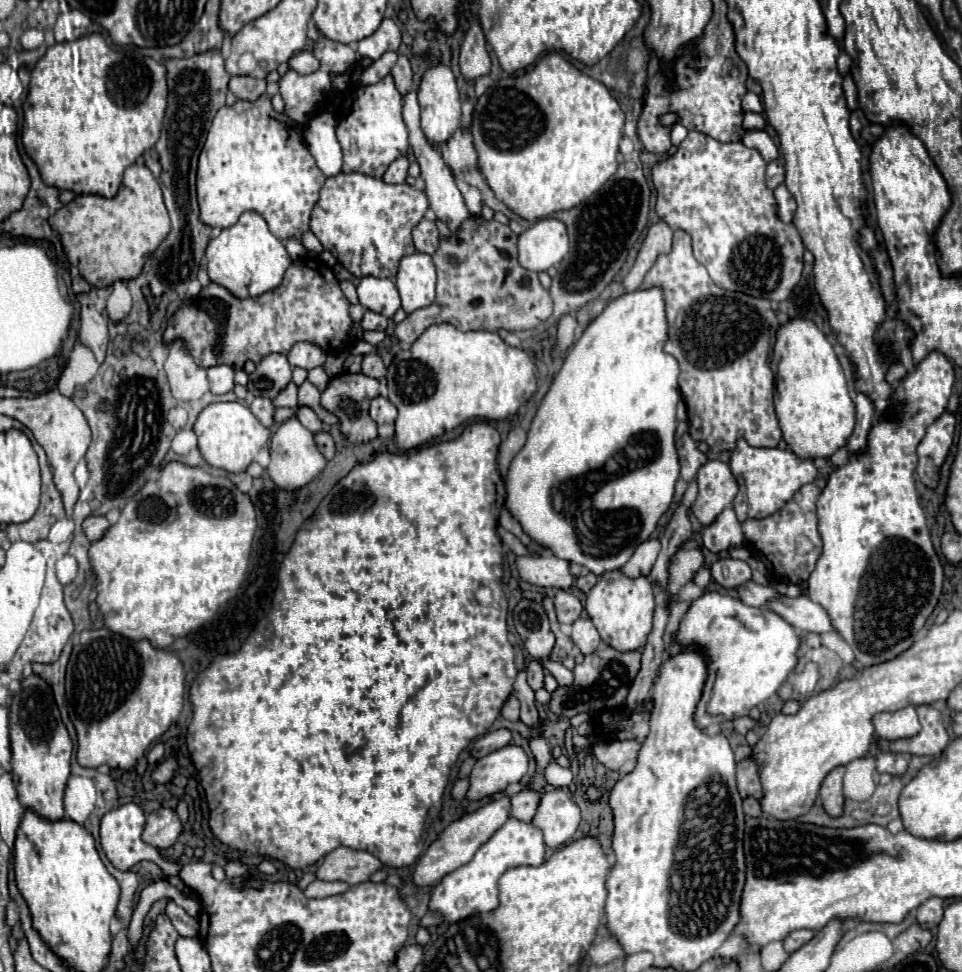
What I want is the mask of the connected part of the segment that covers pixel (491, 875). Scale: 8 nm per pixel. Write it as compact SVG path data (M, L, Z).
M508 819L472 857L470 863L448 873L436 883L428 909L442 915L444 923L456 923L476 913L486 913L498 907L498 879L506 869L518 865L540 865L544 861L544 841L540 831L532 823L520 823L518 819Z

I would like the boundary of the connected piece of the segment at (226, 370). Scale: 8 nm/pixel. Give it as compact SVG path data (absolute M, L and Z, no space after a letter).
M228 365L210 367L208 369L208 381L210 381L210 391L214 395L228 393L234 389L234 369Z

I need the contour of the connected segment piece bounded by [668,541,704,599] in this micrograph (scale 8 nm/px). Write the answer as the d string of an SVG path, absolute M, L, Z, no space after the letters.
M694 541L686 543L672 559L670 565L670 585L668 585L668 593L672 599L676 599L680 587L688 581L692 581L694 573L704 565L704 555L702 551L696 547Z

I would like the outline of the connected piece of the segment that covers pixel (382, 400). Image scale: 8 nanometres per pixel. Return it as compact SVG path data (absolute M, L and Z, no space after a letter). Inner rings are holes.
M376 397L370 405L370 415L378 425L394 423L396 419L396 407L386 397Z

